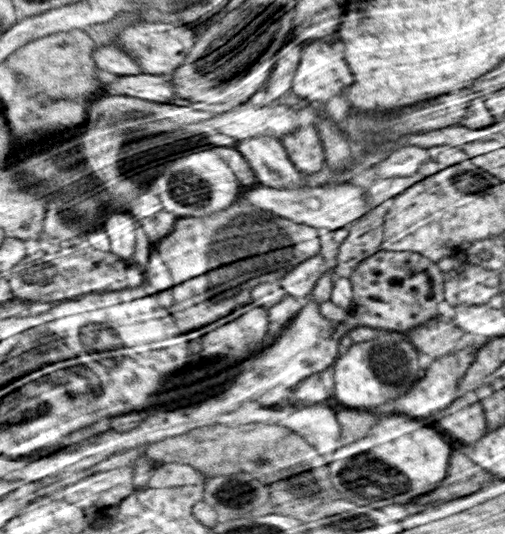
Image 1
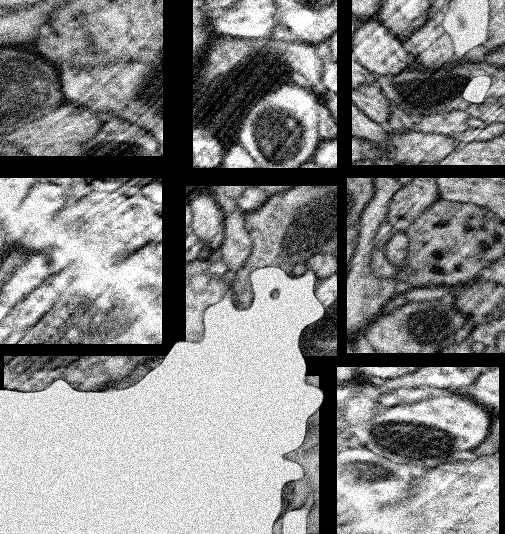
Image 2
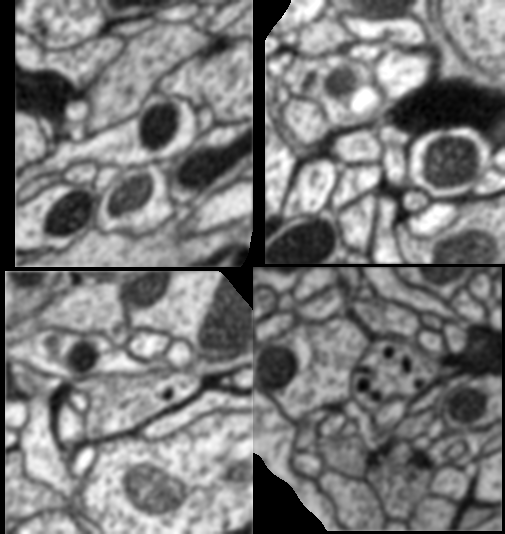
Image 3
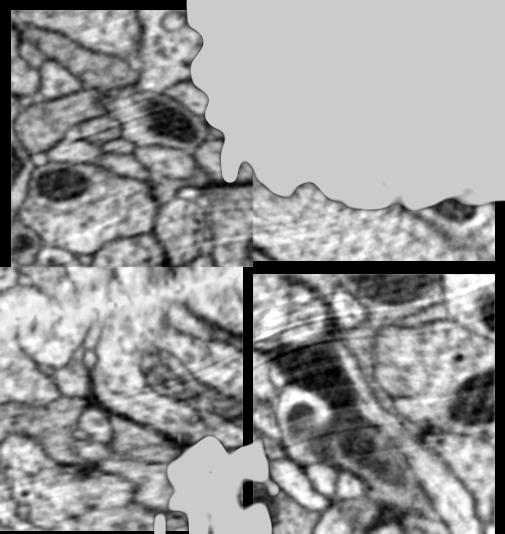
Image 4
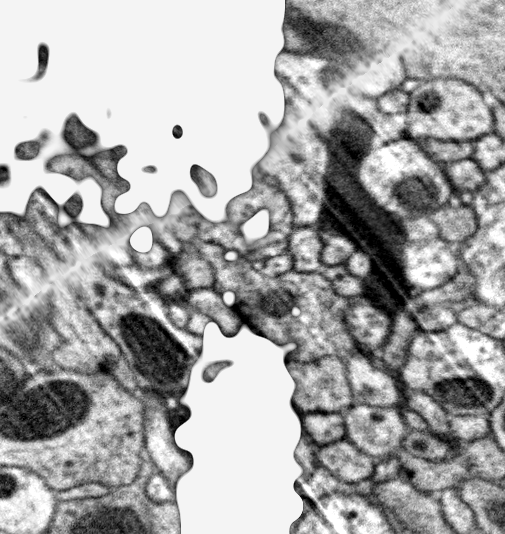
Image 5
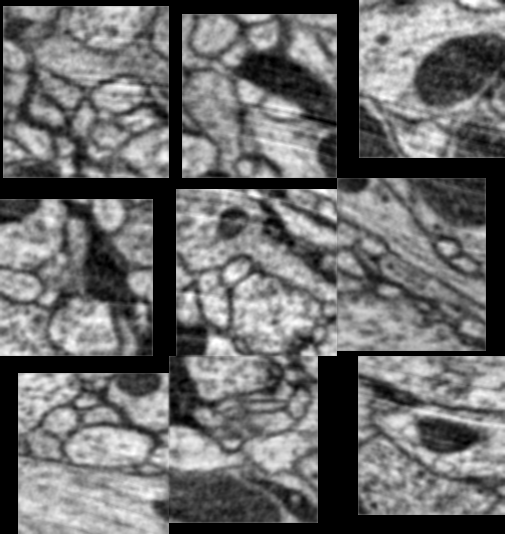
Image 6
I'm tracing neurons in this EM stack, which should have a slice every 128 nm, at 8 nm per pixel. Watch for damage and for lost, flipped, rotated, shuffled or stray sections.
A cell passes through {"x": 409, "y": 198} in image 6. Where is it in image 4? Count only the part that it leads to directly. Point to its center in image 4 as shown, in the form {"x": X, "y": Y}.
{"x": 481, "y": 466}

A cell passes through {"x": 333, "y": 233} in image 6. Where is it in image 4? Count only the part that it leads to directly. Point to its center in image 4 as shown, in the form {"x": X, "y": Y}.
{"x": 288, "y": 476}

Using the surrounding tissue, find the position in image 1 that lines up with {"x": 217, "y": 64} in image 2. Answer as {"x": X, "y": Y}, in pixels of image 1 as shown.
{"x": 136, "y": 121}

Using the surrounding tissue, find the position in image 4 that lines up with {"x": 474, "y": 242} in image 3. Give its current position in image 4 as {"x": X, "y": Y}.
{"x": 278, "y": 510}

